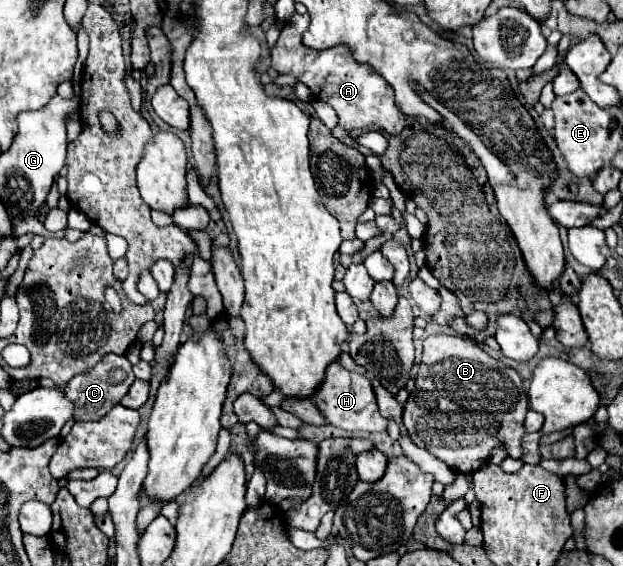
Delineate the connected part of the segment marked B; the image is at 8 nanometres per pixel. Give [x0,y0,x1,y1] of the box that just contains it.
[403,333,527,471]

